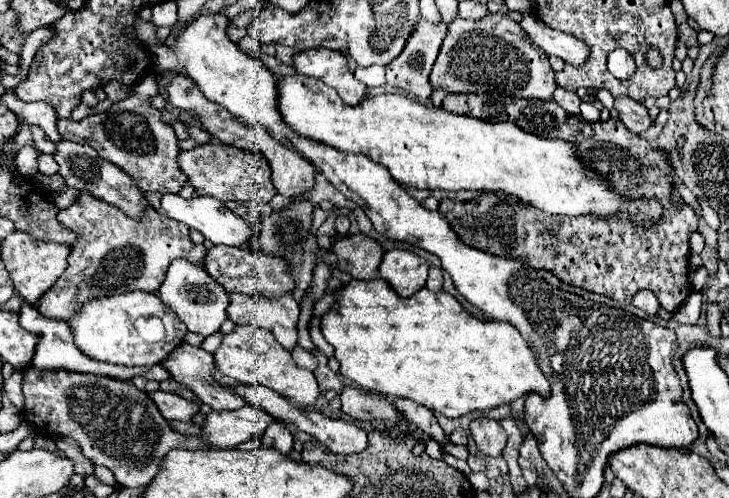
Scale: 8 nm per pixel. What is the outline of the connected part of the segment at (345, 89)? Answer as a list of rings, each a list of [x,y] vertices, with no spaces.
[[[310,48],[304,52],[296,52],[292,56],[292,64],[298,74],[314,76],[332,86],[340,98],[354,106],[366,96],[366,86],[354,78],[348,68],[346,56],[330,48]]]

